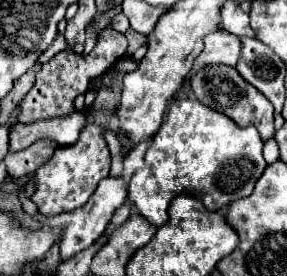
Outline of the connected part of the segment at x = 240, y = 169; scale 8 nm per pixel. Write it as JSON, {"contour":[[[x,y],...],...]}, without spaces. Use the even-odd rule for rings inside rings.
{"contour":[[[196,99],[174,101],[146,151],[144,169],[138,169],[128,183],[128,197],[136,203],[140,215],[156,227],[168,221],[168,207],[182,193],[194,195],[206,209],[218,211],[254,191],[256,181],[268,167],[262,149],[264,141],[260,141],[256,127],[238,127],[232,119]]]}

